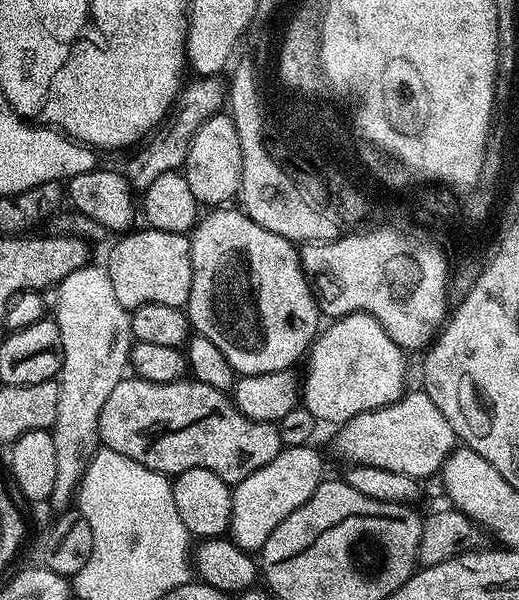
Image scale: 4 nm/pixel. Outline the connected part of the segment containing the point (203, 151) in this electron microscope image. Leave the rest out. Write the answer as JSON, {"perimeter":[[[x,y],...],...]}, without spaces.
{"perimeter":[[[229,113],[214,114],[192,136],[192,144],[186,153],[184,173],[188,180],[188,188],[192,188],[192,196],[203,207],[218,208],[230,197],[237,195],[242,189],[242,161],[240,160],[240,136],[236,136],[236,128],[232,124]]]}

